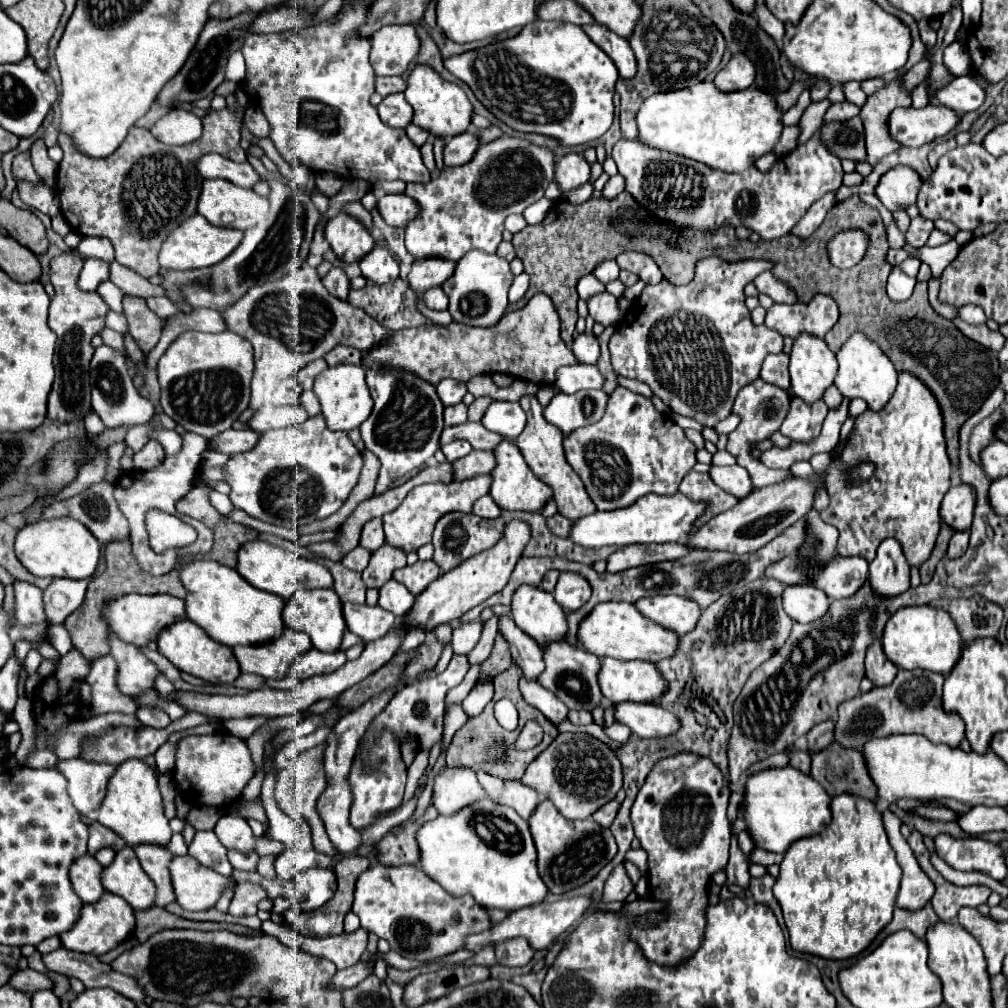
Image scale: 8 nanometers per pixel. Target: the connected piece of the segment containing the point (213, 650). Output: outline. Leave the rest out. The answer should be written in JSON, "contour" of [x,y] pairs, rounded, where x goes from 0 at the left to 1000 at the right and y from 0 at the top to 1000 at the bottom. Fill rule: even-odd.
{"contour":[[[179,615],[179,617],[165,621],[159,627],[155,639],[157,639],[157,647],[161,651],[165,651],[177,665],[187,667],[187,669],[200,673],[204,677],[226,679],[226,677],[232,677],[238,669],[238,661],[230,649],[230,643],[210,635],[196,619],[192,619],[188,615]]]}

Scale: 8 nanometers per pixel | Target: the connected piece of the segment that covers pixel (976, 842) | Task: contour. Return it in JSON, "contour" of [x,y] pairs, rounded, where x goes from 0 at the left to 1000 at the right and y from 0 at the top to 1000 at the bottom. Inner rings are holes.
{"contour":[[[933,827],[927,831],[929,847],[948,863],[974,865],[986,873],[998,873],[998,849],[992,837],[972,831],[944,831]]]}

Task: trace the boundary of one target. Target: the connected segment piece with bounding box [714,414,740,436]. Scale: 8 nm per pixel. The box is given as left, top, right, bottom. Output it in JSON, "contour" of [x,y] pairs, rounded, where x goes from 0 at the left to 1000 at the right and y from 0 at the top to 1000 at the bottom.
{"contour":[[[726,411],[726,413],[722,413],[720,417],[716,417],[714,421],[710,421],[710,423],[708,423],[708,427],[710,427],[710,431],[712,431],[712,433],[716,433],[716,431],[724,431],[724,429],[732,423],[732,419],[734,419],[734,417],[732,417],[732,413],[728,413],[728,411]]]}

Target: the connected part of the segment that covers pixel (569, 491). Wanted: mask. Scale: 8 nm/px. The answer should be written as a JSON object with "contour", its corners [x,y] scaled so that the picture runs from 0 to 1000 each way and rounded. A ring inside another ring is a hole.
{"contour":[[[520,393],[516,395],[516,401],[524,413],[524,421],[520,425],[520,429],[514,433],[512,440],[518,448],[518,452],[522,454],[524,462],[528,464],[528,468],[548,484],[550,488],[550,498],[554,502],[554,508],[558,512],[562,512],[565,518],[571,518],[571,514],[577,512],[585,512],[587,508],[593,508],[593,504],[589,502],[589,498],[585,496],[575,472],[567,466],[567,462],[562,458],[560,454],[560,444],[558,444],[558,429],[548,423],[546,419],[542,419],[542,415],[538,413],[538,403],[534,401],[534,397],[530,393]]]}

